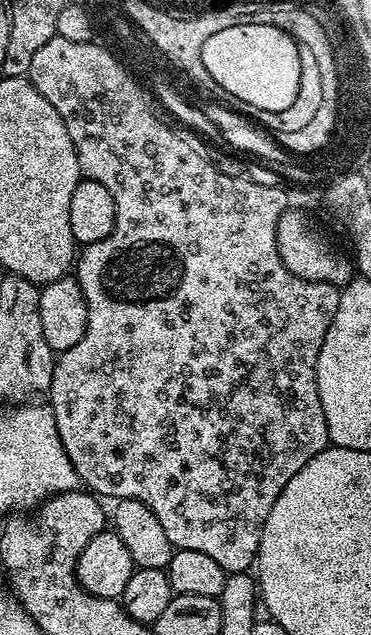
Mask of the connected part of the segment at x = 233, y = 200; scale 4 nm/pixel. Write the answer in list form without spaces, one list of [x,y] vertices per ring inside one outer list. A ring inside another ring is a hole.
[[[56,35],[36,51],[28,76],[48,103],[60,111],[60,119],[64,119],[64,127],[68,127],[68,135],[72,135],[72,147],[76,147],[82,177],[104,183],[104,187],[112,191],[116,203],[116,223],[112,231],[100,239],[100,243],[85,246],[76,261],[76,276],[88,307],[88,323],[84,339],[80,339],[76,347],[68,347],[68,351],[57,354],[54,363],[48,404],[54,410],[60,443],[79,482],[89,492],[102,499],[139,500],[155,513],[175,550],[200,551],[216,559],[228,575],[245,573],[255,564],[272,503],[280,499],[280,491],[288,487],[288,479],[292,479],[308,459],[320,455],[320,451],[330,445],[324,407],[320,407],[316,363],[324,335],[328,335],[328,327],[332,327],[332,315],[336,315],[339,286],[306,281],[290,273],[281,261],[277,247],[276,215],[264,215],[262,185],[259,189],[242,187],[242,175],[217,169],[196,146],[190,145],[188,138],[181,137],[154,110],[156,101],[147,87],[117,61],[105,44],[76,43]]]

